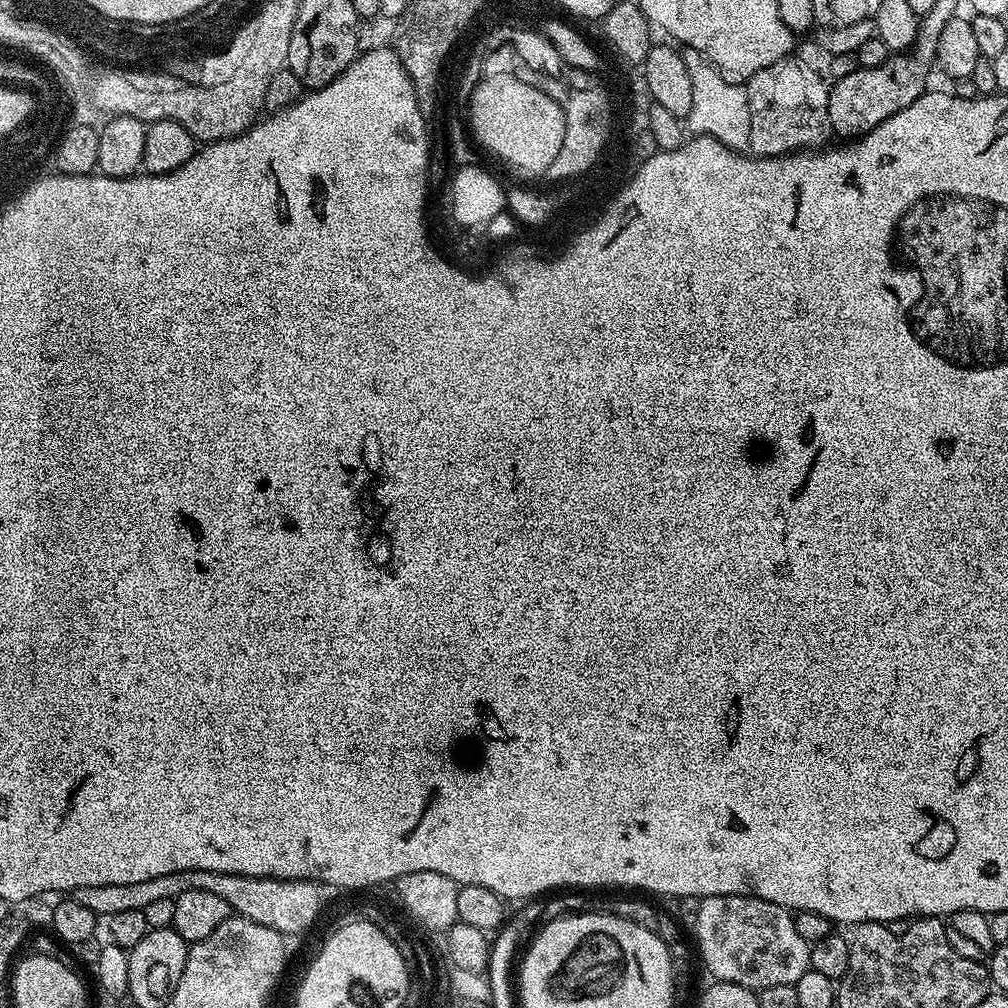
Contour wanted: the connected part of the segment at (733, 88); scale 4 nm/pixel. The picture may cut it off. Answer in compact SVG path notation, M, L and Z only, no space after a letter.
M684 48L684 61L690 70L690 83L694 86L694 102L690 102L690 114L686 117L689 133L712 136L733 150L744 150L750 142L750 106L747 91L741 85L726 82L722 74L698 50Z

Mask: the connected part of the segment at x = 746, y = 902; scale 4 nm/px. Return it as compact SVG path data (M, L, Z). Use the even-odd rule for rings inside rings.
M706 896L699 901L700 909L696 912L696 944L700 947L700 956L704 959L704 964L713 972L717 981L725 980L731 984L737 984L743 988L759 990L766 986L786 986L787 984L796 984L802 974L810 971L810 954L811 947L806 942L806 938L801 938L798 930L794 926L794 916L791 911L774 902L766 902L757 896Z

